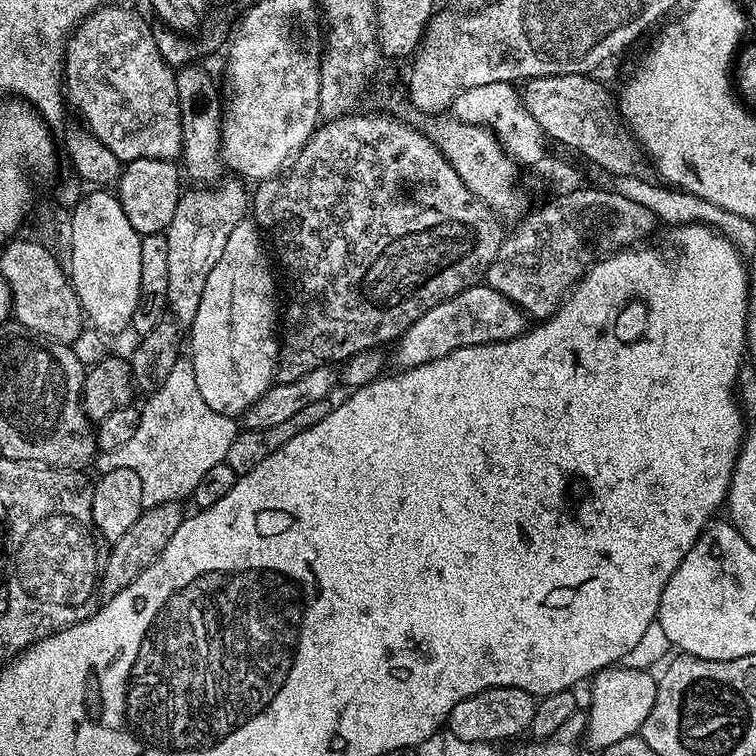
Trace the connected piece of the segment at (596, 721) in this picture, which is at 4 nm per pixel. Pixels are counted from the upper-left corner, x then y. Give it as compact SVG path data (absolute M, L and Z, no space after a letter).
M613 666L603 668L595 676L591 677L592 693L588 696L588 708L586 707L586 744L597 750L603 750L614 746L614 742L622 742L622 738L630 738L639 733L640 727L650 718L650 710L654 710L654 698L656 697L657 677L651 671L642 668L625 668Z

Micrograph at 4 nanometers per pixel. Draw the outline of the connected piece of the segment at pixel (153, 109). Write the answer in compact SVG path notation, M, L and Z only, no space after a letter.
M109 6L99 8L97 12L83 17L76 25L75 32L68 37L64 50L64 71L66 77L66 100L69 105L76 107L76 112L83 125L92 132L98 142L102 142L110 153L116 155L121 162L137 160L138 158L158 158L159 160L175 161L181 155L182 126L180 125L178 90L176 89L176 72L174 68L167 64L165 53L160 53L160 48L156 45L156 40L152 37L152 32L140 21L140 16L136 12L131 12L128 8L115 8Z

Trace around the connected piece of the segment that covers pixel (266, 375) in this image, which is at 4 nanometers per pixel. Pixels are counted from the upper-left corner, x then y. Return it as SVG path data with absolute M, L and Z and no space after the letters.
M251 219L241 220L238 226L234 226L234 230L230 230L230 238L226 238L226 246L222 249L222 258L214 262L214 270L210 270L210 278L206 278L206 290L202 290L202 302L198 302L198 314L194 314L194 322L190 326L190 359L194 370L194 382L198 382L198 394L202 394L202 402L206 402L210 410L223 416L243 417L245 410L254 402L258 402L258 398L262 398L264 391L274 383L280 342L278 304L276 308L278 280L277 277L276 280L272 277L271 267L273 268L273 265L270 263L260 229Z

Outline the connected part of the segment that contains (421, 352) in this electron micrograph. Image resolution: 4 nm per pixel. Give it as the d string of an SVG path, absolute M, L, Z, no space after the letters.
M477 282L423 312L404 331L395 345L397 369L429 364L454 350L513 340L523 336L529 324L529 317L514 302L498 294L498 290L489 288L487 283Z

